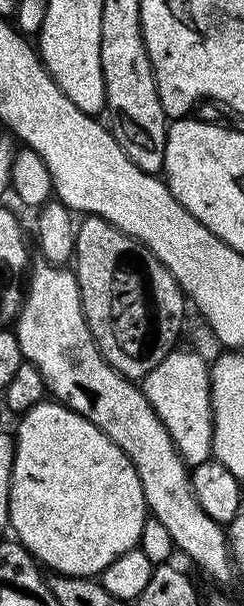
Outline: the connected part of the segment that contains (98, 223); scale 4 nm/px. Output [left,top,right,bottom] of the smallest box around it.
[74,215,188,381]

